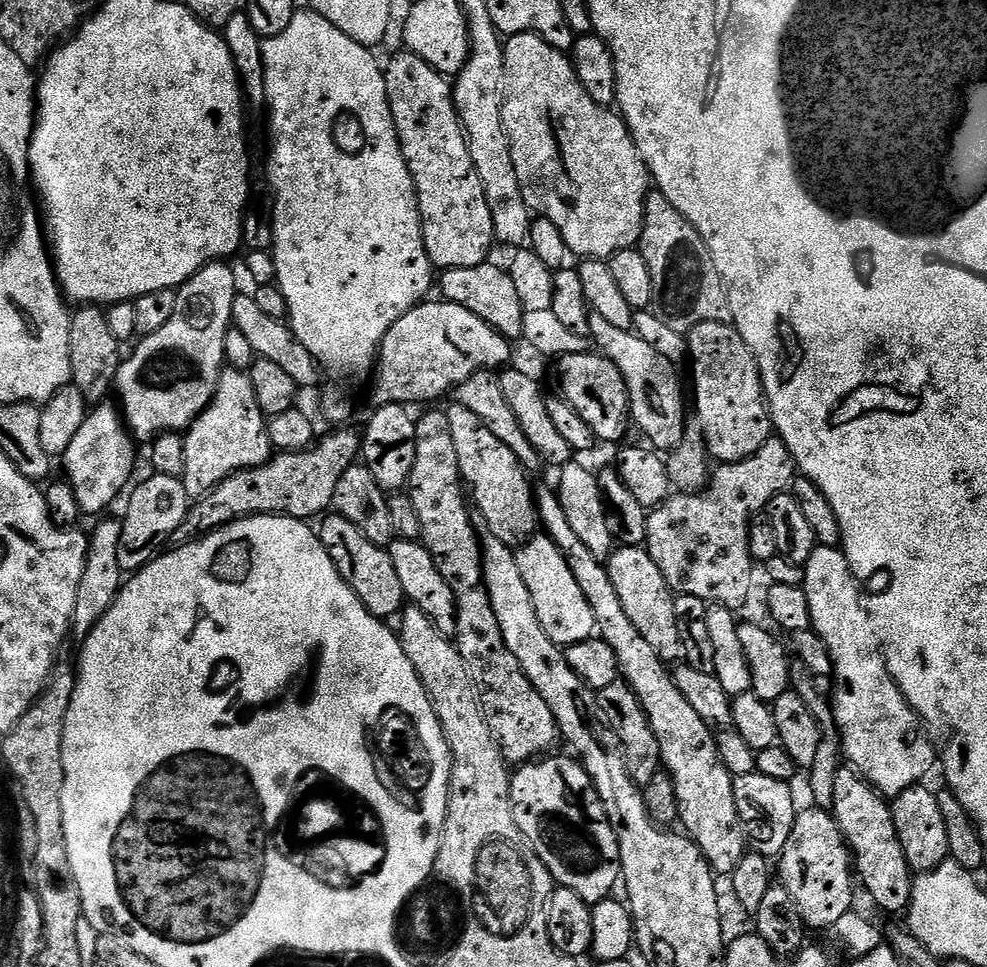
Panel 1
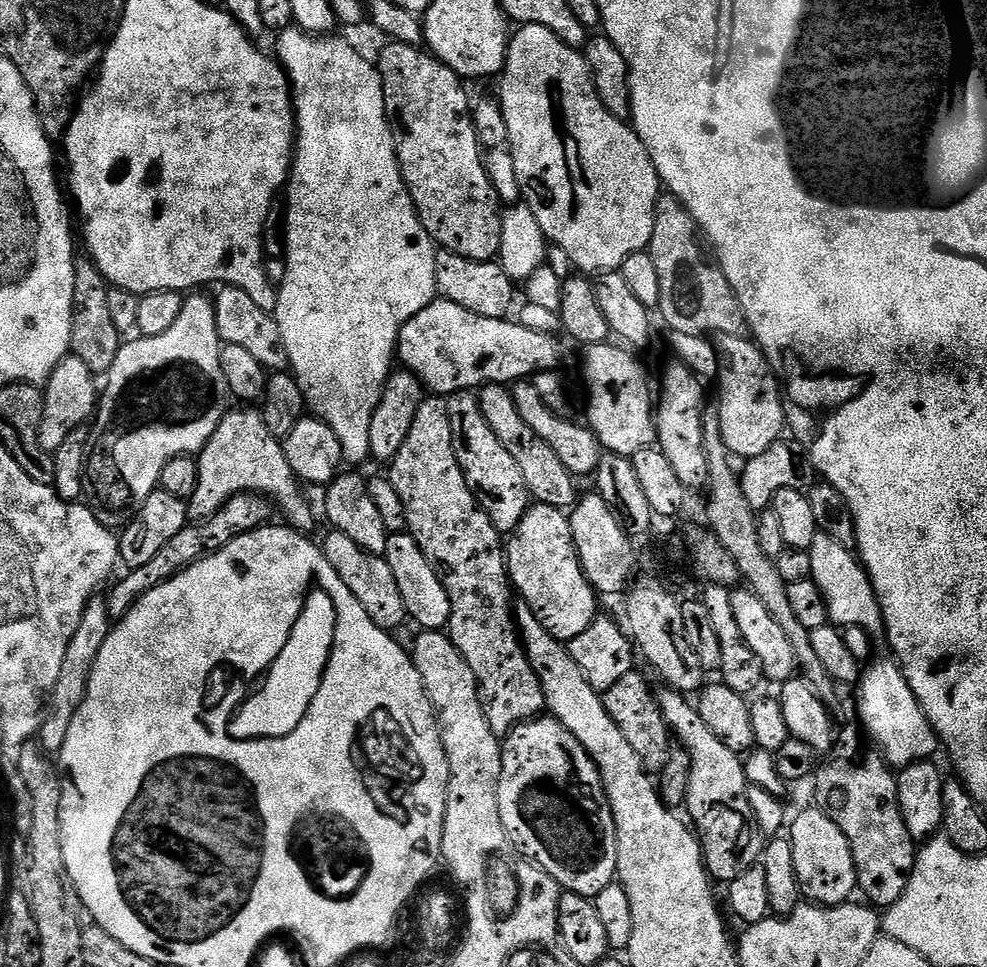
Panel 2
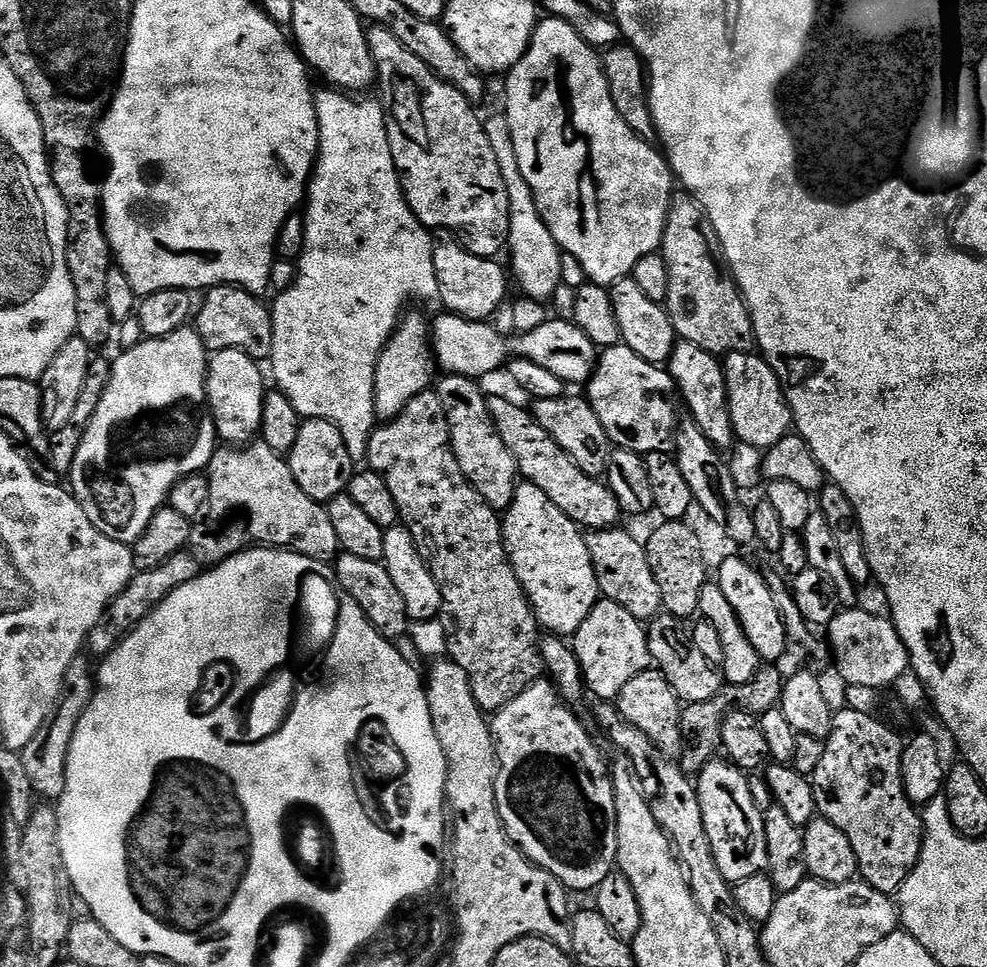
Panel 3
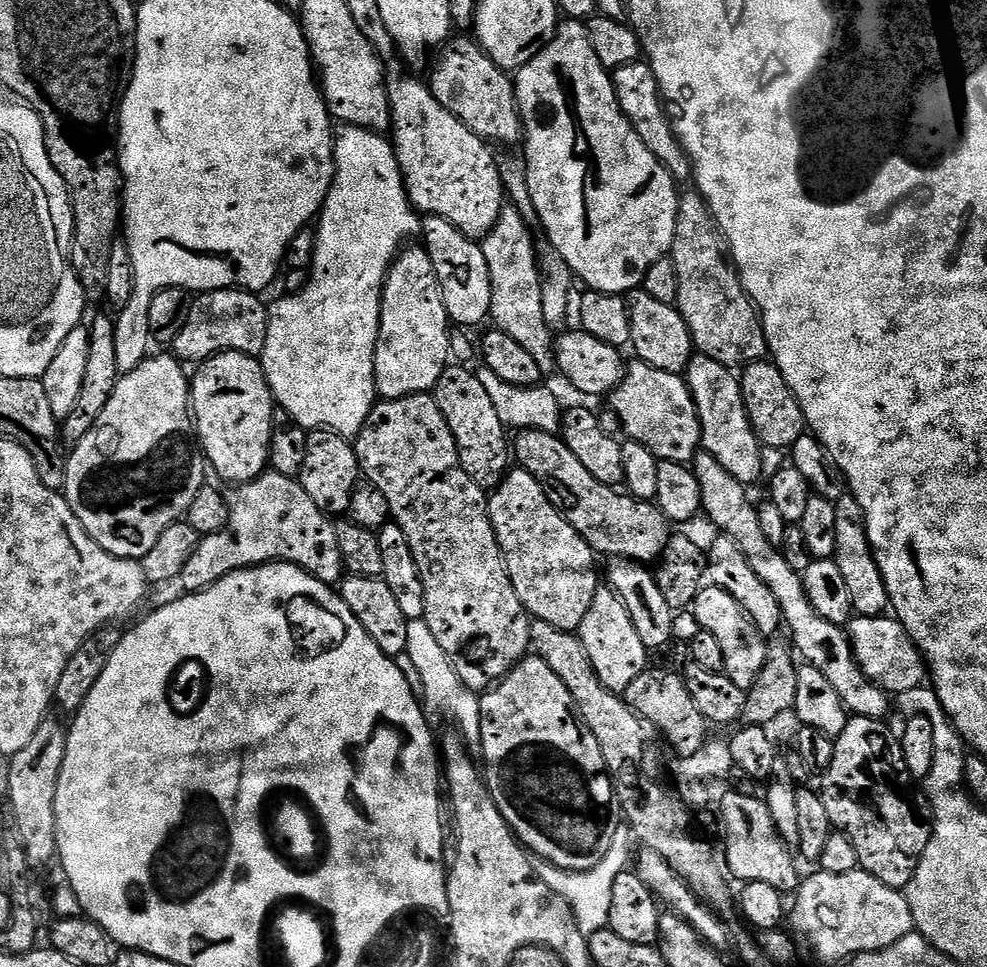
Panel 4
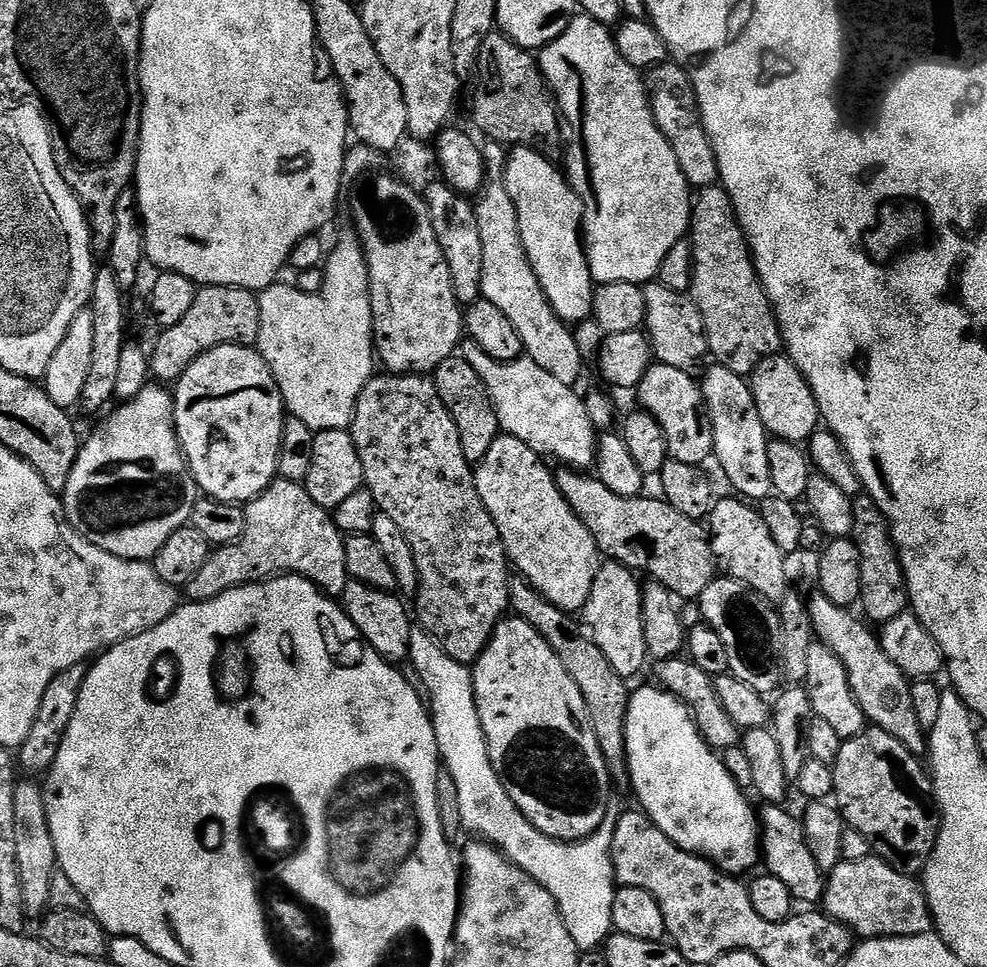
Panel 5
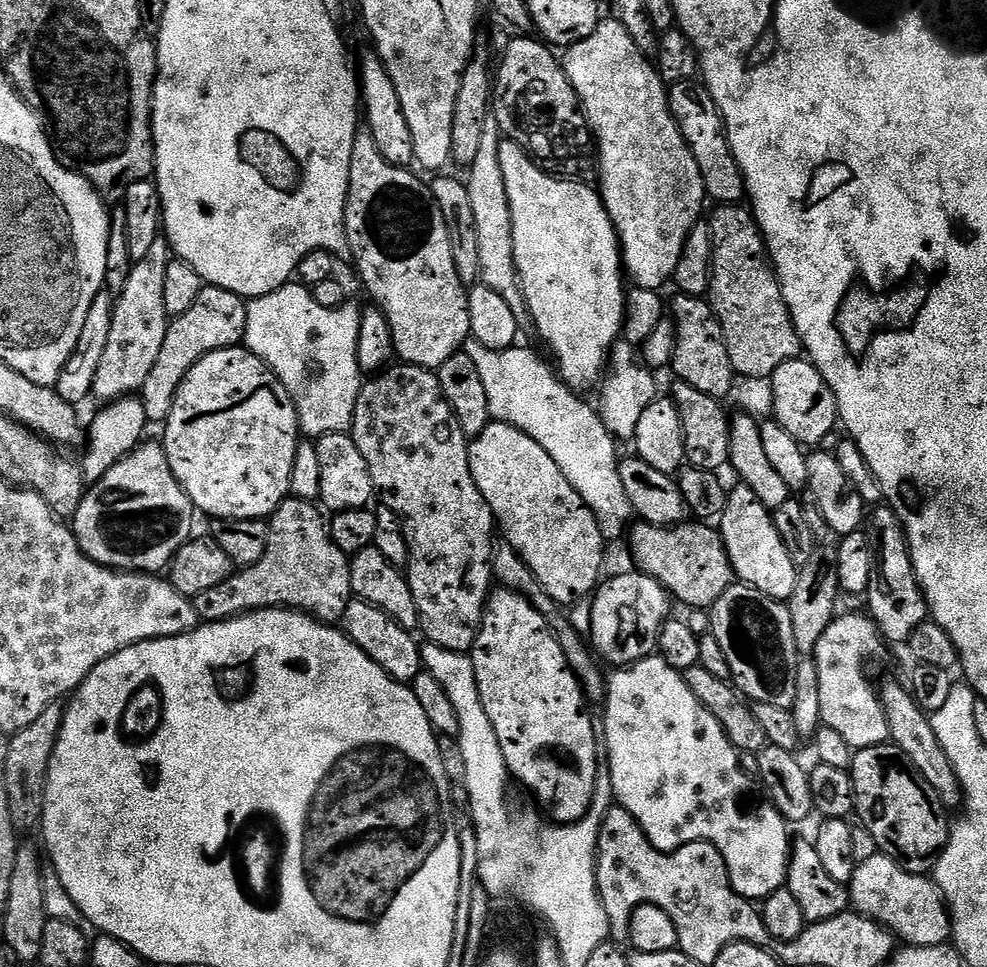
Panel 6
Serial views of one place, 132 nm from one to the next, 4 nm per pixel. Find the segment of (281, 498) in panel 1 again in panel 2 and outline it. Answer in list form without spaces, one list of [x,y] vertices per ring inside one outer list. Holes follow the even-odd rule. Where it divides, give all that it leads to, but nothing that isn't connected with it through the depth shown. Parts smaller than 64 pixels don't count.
[[[245,494],[235,496],[225,502],[221,508],[216,509],[216,513],[209,520],[189,523],[187,528],[182,529],[175,536],[146,562],[146,566],[138,566],[131,569],[112,588],[112,593],[107,593],[108,613],[113,622],[118,622],[122,617],[136,605],[141,596],[150,590],[154,590],[162,582],[166,582],[170,577],[176,576],[183,568],[188,568],[196,560],[201,560],[204,556],[214,554],[220,548],[225,548],[231,540],[238,538],[242,534],[252,532],[256,528],[263,528],[269,523],[268,520],[274,513],[274,508],[265,497],[259,494]]]

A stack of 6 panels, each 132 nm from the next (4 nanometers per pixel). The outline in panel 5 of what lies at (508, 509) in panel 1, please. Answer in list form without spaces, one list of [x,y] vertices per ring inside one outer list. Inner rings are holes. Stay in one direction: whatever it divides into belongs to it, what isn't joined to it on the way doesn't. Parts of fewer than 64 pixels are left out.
[[[459,354],[442,362],[442,366],[438,366],[435,370],[434,379],[442,402],[454,418],[454,426],[458,426],[462,454],[466,454],[468,463],[475,466],[482,458],[486,458],[490,446],[494,446],[496,437],[501,435],[500,423],[486,386],[482,382],[482,378],[478,378],[478,374],[474,374],[474,366],[470,366],[470,362],[466,362]]]

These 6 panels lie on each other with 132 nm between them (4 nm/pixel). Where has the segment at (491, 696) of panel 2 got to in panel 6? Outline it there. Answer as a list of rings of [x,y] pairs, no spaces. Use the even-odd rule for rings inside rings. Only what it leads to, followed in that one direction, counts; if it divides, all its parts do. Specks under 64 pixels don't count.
[[[403,362],[393,363],[385,367],[379,374],[365,379],[360,386],[358,402],[354,406],[354,418],[350,429],[352,441],[362,450],[362,458],[366,458],[372,487],[379,503],[398,517],[404,526],[404,537],[408,543],[408,563],[406,575],[408,585],[412,591],[412,597],[416,603],[416,613],[420,615],[419,631],[424,631],[423,639],[429,644],[437,644],[448,651],[467,653],[476,640],[476,632],[480,629],[480,621],[484,619],[484,606],[488,602],[490,593],[494,588],[494,577],[492,575],[492,550],[494,547],[494,517],[490,506],[482,498],[474,478],[470,474],[470,462],[468,461],[469,441],[464,432],[458,426],[455,414],[450,410],[446,398],[440,389],[440,377],[435,371],[427,368],[419,368],[413,364]]]

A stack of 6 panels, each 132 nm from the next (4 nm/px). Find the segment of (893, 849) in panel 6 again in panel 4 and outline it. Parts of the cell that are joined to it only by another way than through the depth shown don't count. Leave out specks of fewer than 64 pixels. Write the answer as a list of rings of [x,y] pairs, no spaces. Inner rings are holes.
[[[852,716],[848,721],[846,730],[842,730],[842,734],[835,737],[834,758],[830,762],[830,766],[822,774],[824,785],[819,786],[818,793],[822,802],[825,803],[833,829],[837,832],[843,832],[844,835],[850,838],[850,842],[854,842],[854,848],[860,859],[859,867],[871,876],[878,878],[882,882],[886,882],[886,886],[904,890],[907,889],[908,884],[914,878],[918,862],[930,842],[934,821],[932,819],[932,807],[928,805],[928,797],[918,787],[917,781],[910,774],[910,770],[906,766],[906,758],[902,754],[902,746],[899,739],[894,735],[894,732],[892,736],[891,730],[886,725],[887,723],[884,720],[875,720],[874,718],[866,718],[865,716]]]

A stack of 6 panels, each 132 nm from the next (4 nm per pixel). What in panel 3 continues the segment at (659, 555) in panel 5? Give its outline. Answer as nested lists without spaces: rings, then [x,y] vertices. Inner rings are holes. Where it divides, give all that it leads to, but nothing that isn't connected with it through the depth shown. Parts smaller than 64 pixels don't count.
[[[492,394],[488,396],[488,409],[498,430],[498,438],[502,438],[502,442],[506,442],[506,450],[514,454],[520,476],[527,483],[538,486],[538,490],[542,490],[542,494],[546,494],[546,498],[550,498],[550,502],[562,510],[562,514],[569,516],[584,530],[614,528],[621,523],[620,503],[607,483],[583,472],[570,458],[570,454],[566,454],[566,450],[562,450],[562,446],[558,446],[558,442],[554,442],[554,438],[550,438],[542,426],[538,426],[527,407],[523,408],[504,396]]]

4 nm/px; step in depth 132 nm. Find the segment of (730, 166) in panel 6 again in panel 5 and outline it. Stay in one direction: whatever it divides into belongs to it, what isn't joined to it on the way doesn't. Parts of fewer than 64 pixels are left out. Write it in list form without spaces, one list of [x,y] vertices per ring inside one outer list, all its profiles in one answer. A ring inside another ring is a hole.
[[[665,62],[647,73],[646,83],[654,122],[658,130],[662,130],[666,142],[670,142],[678,158],[678,166],[682,166],[682,174],[686,174],[689,185],[696,190],[713,187],[720,179],[718,162],[710,138],[700,120],[696,92],[692,88],[692,80],[687,71],[675,62]]]

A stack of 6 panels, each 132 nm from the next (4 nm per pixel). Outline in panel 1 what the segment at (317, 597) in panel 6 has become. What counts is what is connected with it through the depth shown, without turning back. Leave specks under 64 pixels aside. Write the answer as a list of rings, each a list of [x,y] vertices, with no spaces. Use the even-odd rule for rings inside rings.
[[[231,366],[221,371],[218,390],[210,406],[206,406],[204,413],[187,428],[183,438],[186,446],[186,466],[182,479],[186,486],[186,494],[190,498],[202,497],[217,488],[226,477],[232,476],[235,472],[257,468],[272,459],[274,449],[268,437],[268,420],[264,411],[258,406],[258,398],[254,394],[254,386],[250,382],[247,371]]]

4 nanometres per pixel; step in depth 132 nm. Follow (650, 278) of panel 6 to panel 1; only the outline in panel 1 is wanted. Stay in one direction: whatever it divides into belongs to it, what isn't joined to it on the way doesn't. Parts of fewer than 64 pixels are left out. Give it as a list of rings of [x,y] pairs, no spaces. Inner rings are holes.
[[[523,32],[517,36],[507,37],[504,44],[504,105],[502,106],[502,122],[508,135],[510,154],[514,162],[514,174],[518,174],[518,186],[522,190],[522,198],[526,206],[537,217],[544,217],[554,222],[565,239],[565,246],[569,253],[576,258],[591,258],[594,260],[608,260],[616,252],[627,248],[635,248],[640,243],[642,226],[644,225],[644,203],[650,191],[650,177],[644,159],[640,157],[638,146],[628,132],[628,126],[615,111],[598,106],[590,94],[582,86],[578,74],[574,70],[571,59],[560,52],[552,44],[548,44],[533,32]]]

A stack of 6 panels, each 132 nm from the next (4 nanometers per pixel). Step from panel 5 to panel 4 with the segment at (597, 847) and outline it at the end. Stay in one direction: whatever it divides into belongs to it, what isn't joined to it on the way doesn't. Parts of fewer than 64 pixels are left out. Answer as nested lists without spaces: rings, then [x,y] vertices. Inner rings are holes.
[[[410,620],[407,626],[407,650],[412,659],[416,676],[420,676],[420,682],[424,690],[423,701],[427,702],[436,710],[440,710],[464,736],[470,744],[478,744],[481,740],[481,708],[477,693],[472,692],[465,683],[458,678],[453,670],[452,663],[445,650],[438,643],[429,626],[423,620]],[[622,826],[614,834],[614,842],[610,842],[610,850],[606,850],[606,858],[602,858],[602,862],[598,862],[598,866],[590,870],[565,872],[564,869],[556,868],[552,863],[541,859],[533,865],[537,879],[544,880],[546,886],[554,890],[554,894],[558,894],[568,903],[578,922],[578,930],[582,930],[584,936],[592,936],[598,930],[608,927],[610,902],[614,898],[614,881],[617,880],[618,874],[626,871],[633,859],[634,851],[632,852],[631,843],[633,844],[633,841],[630,839],[629,829]]]

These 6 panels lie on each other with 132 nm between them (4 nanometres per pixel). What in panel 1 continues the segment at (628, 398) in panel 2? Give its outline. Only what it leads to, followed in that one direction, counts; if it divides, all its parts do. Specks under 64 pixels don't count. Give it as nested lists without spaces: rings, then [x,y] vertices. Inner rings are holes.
[[[589,350],[578,354],[559,357],[560,388],[559,395],[594,430],[597,441],[620,440],[630,429],[630,409],[628,406],[628,387],[614,362],[605,356]]]

